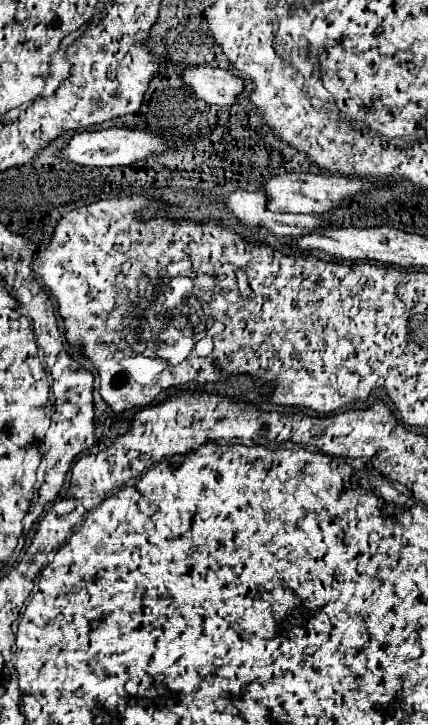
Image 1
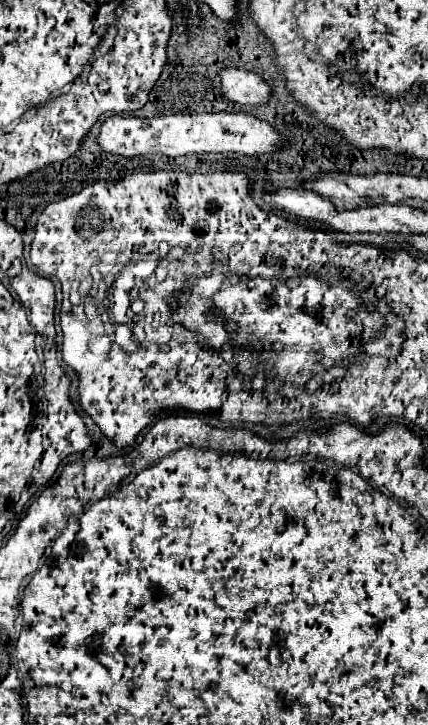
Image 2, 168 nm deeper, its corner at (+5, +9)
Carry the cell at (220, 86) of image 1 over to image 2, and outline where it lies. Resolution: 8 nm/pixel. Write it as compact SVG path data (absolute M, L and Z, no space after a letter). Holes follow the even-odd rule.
M224 69L220 73L220 87L226 99L240 105L268 105L272 89L256 73L244 69Z

